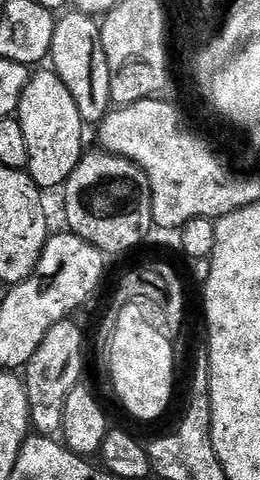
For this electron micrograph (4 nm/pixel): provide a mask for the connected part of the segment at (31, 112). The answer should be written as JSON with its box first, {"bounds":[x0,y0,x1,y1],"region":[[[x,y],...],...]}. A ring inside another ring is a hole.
{"bounds":[18,71,85,191],"region":[[[54,71],[48,73],[33,72],[28,79],[28,86],[20,100],[18,120],[22,136],[26,141],[28,167],[26,173],[32,178],[33,185],[41,191],[63,186],[68,176],[78,167],[85,152],[85,118],[80,116],[78,107],[66,91],[62,79]]]}

